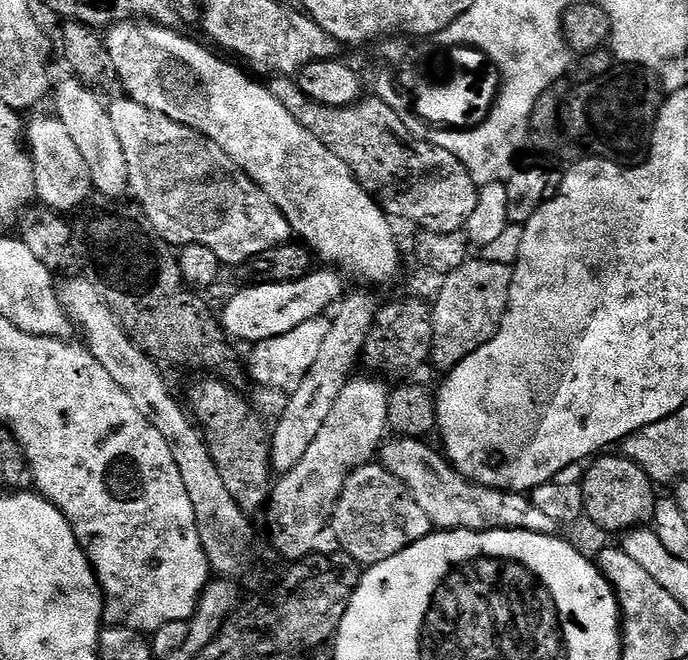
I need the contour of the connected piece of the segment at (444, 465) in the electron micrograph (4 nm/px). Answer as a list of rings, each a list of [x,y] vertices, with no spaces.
[[[392,439],[381,447],[378,453],[379,463],[408,487],[408,492],[418,502],[418,506],[426,510],[426,516],[437,529],[489,532],[492,528],[513,528],[547,536],[557,535],[558,526],[550,518],[546,518],[546,514],[538,510],[527,495],[504,492],[500,488],[487,488],[467,480],[448,463],[447,456],[437,449],[436,453],[423,439]]]

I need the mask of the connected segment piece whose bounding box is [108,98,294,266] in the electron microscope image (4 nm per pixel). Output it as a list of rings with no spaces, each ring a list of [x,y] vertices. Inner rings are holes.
[[[131,98],[123,99],[113,99],[108,104],[108,113],[110,122],[114,122],[114,134],[118,134],[118,142],[122,142],[122,154],[126,156],[128,186],[131,195],[136,195],[134,200],[140,211],[167,244],[210,246],[210,250],[218,254],[221,265],[243,266],[293,239],[292,227],[282,210],[270,202],[267,194],[232,161],[222,146],[210,142],[210,138],[198,134],[190,126],[182,126],[166,118],[166,114],[158,114],[158,110],[150,110]]]

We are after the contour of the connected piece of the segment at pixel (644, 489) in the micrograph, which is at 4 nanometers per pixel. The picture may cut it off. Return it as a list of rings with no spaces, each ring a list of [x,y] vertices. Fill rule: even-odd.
[[[612,454],[597,455],[585,467],[584,478],[579,483],[584,495],[584,516],[592,519],[602,531],[618,532],[617,534],[651,525],[658,499],[654,482],[647,476],[644,469],[638,467],[627,456],[608,455]]]

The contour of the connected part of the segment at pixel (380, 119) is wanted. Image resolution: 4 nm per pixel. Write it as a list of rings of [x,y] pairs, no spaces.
[[[276,76],[273,81],[270,87],[274,98],[278,98],[278,102],[282,102],[286,110],[290,110],[294,119],[307,132],[314,134],[314,138],[318,138],[322,146],[326,146],[326,150],[330,150],[335,156],[342,158],[346,166],[350,166],[358,183],[373,196],[389,217],[397,221],[398,219],[409,220],[410,223],[417,224],[417,229],[438,234],[450,234],[467,229],[470,214],[474,214],[474,206],[478,206],[480,188],[474,182],[474,178],[470,178],[466,166],[462,166],[462,162],[458,162],[458,158],[454,158],[450,150],[442,150],[438,146],[429,144],[417,133],[416,137],[404,125],[404,120],[400,117],[401,113],[397,109],[379,98],[373,98],[373,100],[361,98],[355,104],[345,108],[322,106],[309,100],[295,79]]]

